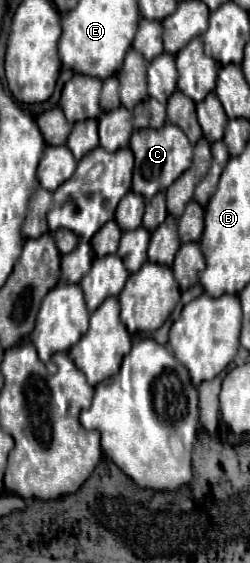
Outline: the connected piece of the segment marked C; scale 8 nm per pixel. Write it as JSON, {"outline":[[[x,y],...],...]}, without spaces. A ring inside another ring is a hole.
{"outline":[[[166,123],[162,129],[146,127],[146,129],[134,131],[132,139],[130,139],[130,149],[132,149],[134,157],[136,157],[132,191],[140,193],[146,199],[150,199],[158,192],[166,191],[184,173],[184,169],[190,167],[194,147],[190,145],[184,131],[180,131],[178,127]]]}

